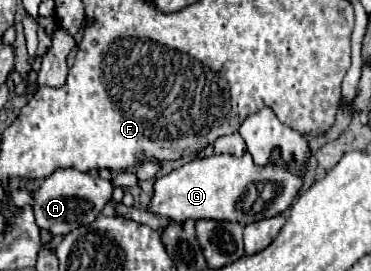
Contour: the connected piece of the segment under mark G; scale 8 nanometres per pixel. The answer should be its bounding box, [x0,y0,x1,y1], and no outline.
[149,151,303,225]

